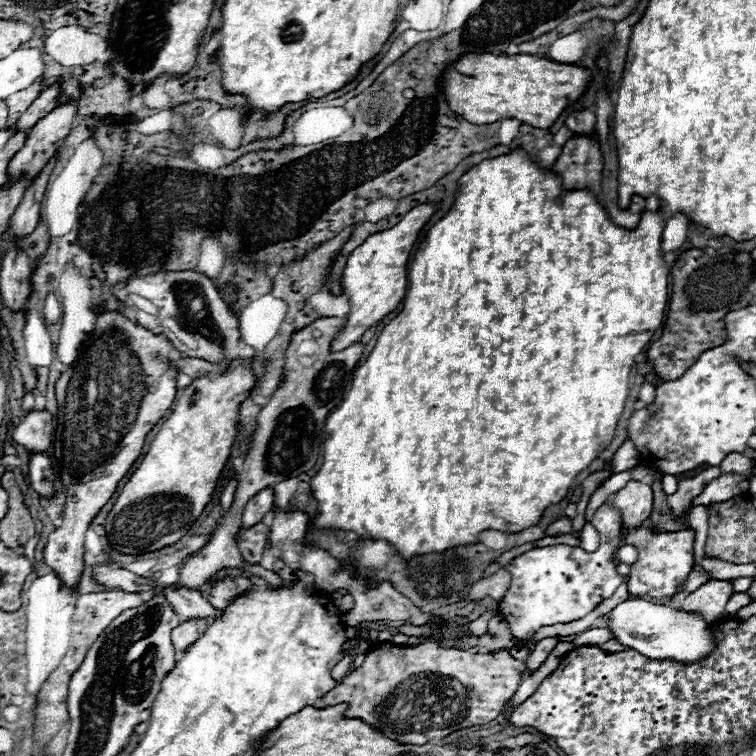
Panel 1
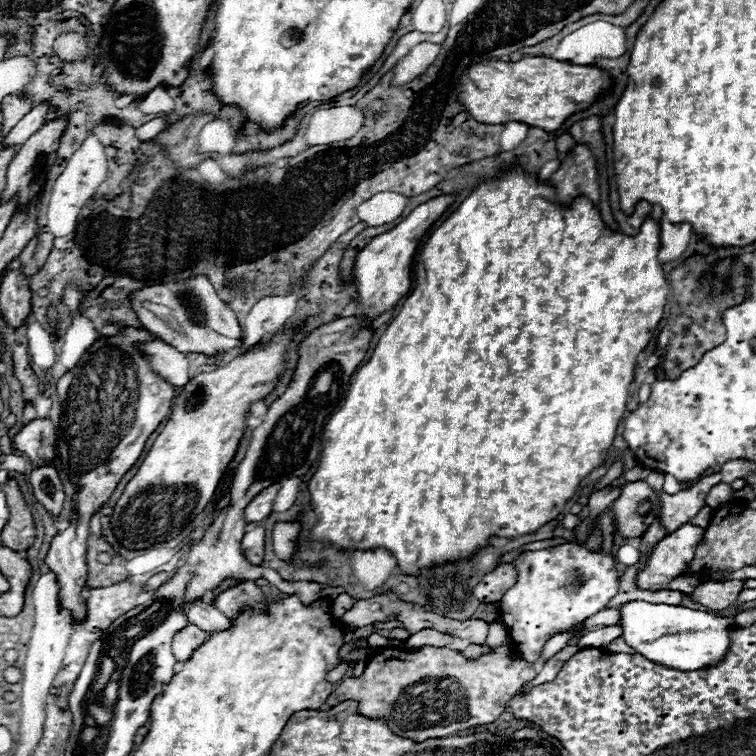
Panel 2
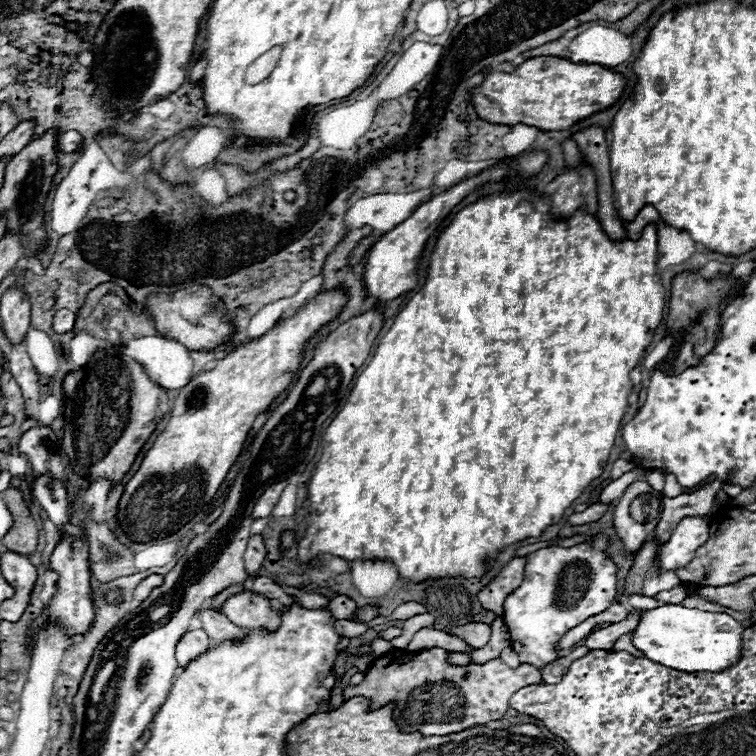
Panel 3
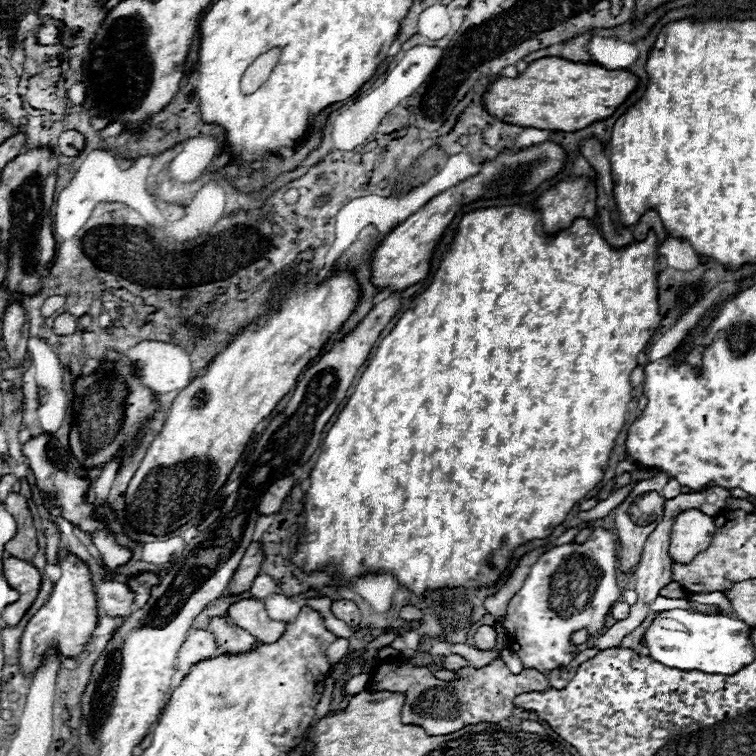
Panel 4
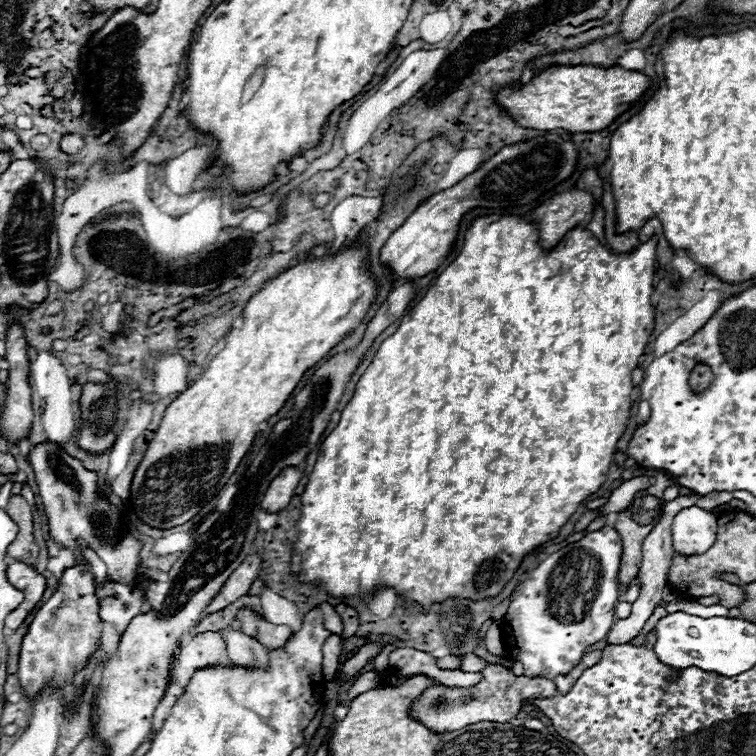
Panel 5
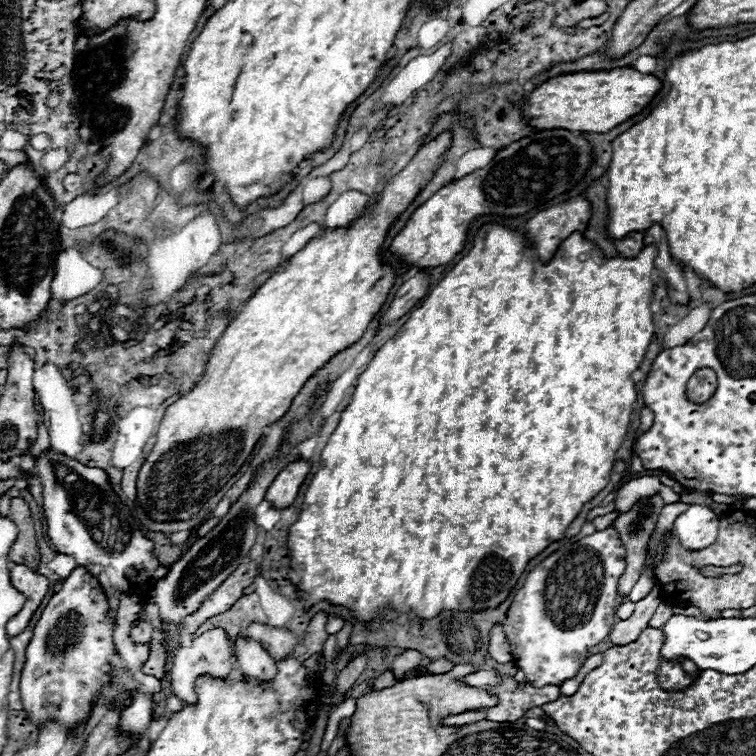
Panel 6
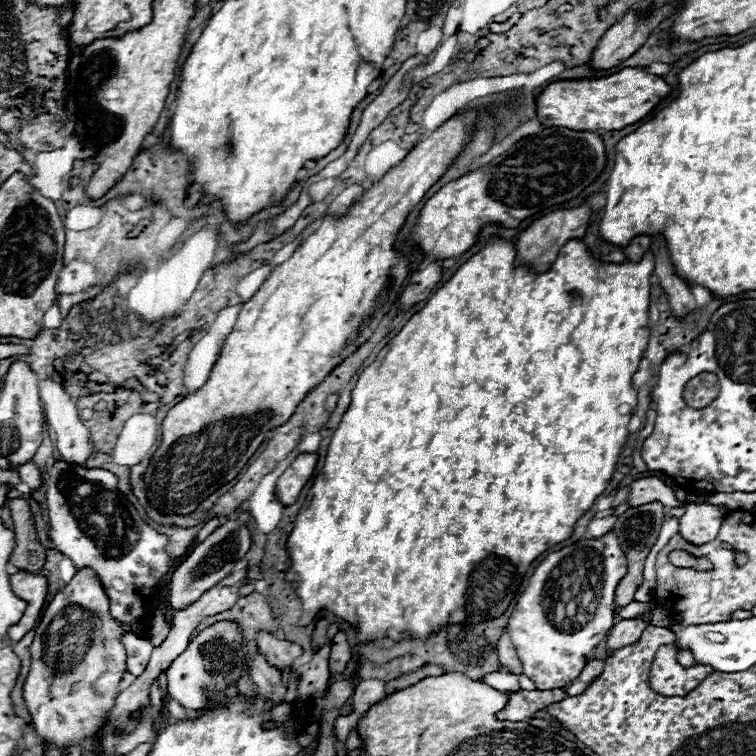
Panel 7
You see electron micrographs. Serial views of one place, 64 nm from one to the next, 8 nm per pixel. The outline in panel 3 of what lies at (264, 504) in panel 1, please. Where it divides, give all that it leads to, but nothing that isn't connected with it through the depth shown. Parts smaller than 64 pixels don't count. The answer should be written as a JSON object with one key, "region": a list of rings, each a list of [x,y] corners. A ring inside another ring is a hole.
{"region":[[[278,482],[278,484],[268,486],[266,492],[258,498],[258,502],[256,502],[256,506],[252,508],[252,514],[250,514],[250,516],[252,516],[252,518],[266,518],[266,516],[270,516],[284,488],[286,488],[286,482]]]}

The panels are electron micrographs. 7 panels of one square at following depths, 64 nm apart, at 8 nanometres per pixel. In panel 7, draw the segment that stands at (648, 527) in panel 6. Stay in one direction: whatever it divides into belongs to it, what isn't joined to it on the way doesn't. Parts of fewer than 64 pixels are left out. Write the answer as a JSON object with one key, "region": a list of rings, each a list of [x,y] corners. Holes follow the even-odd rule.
{"region":[[[650,502],[650,504],[642,504],[642,506],[628,508],[628,510],[616,520],[614,532],[618,534],[618,538],[620,538],[620,548],[624,550],[624,556],[626,556],[626,560],[628,560],[628,574],[620,580],[620,584],[618,584],[618,588],[616,588],[616,604],[618,604],[618,606],[624,606],[624,604],[632,602],[636,588],[642,584],[644,560],[646,560],[652,544],[654,544],[656,538],[658,538],[660,524],[662,524],[662,510],[664,510],[664,506],[662,506],[660,502]]]}

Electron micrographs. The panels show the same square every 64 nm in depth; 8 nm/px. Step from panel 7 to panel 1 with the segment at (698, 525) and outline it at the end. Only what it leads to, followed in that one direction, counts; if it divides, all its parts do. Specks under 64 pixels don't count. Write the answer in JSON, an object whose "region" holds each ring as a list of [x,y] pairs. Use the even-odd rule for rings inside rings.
{"region":[[[642,524],[640,528],[634,528],[626,532],[624,544],[632,544],[638,550],[638,560],[630,566],[628,574],[628,592],[632,598],[646,598],[654,604],[666,604],[666,598],[674,598],[682,590],[678,588],[684,584],[688,574],[694,568],[694,530],[680,530],[680,532],[656,532],[650,524]]]}

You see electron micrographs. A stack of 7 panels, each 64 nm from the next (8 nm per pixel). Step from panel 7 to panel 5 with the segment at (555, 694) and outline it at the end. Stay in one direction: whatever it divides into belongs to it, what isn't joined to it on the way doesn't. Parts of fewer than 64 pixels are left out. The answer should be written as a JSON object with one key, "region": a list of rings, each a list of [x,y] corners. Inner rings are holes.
{"region":[[[488,664],[482,672],[482,680],[472,686],[472,688],[460,688],[460,686],[430,686],[426,688],[414,702],[410,716],[422,722],[428,730],[434,734],[444,734],[444,732],[454,732],[460,730],[468,724],[476,724],[482,720],[488,722],[510,722],[524,698],[534,698],[534,696],[554,696],[556,686],[548,678],[528,678],[528,676],[514,676],[508,668],[502,664]]]}

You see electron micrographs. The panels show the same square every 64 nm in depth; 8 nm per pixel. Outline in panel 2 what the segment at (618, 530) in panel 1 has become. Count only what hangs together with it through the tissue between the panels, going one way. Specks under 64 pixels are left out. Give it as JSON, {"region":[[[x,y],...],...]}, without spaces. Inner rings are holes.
{"region":[[[608,512],[600,514],[598,520],[604,520],[606,534],[606,542],[598,552],[588,552],[578,544],[560,544],[546,550],[524,552],[512,562],[514,570],[518,572],[518,580],[502,596],[500,610],[508,634],[522,660],[536,662],[544,642],[550,636],[600,612],[608,600],[616,596],[618,570],[612,556],[612,534],[616,526]]]}

